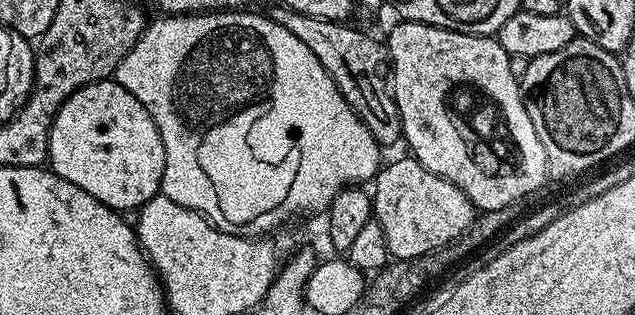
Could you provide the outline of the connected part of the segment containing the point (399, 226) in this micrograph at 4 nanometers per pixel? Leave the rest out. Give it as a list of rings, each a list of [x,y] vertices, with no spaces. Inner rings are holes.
[[[404,156],[404,161],[395,161],[392,165],[384,164],[373,178],[373,196],[371,207],[373,219],[378,223],[387,244],[388,254],[392,258],[407,261],[415,258],[426,258],[431,252],[442,250],[451,242],[460,240],[472,228],[477,217],[477,210],[471,200],[462,193],[449,179],[438,177],[424,169],[414,157]]]

